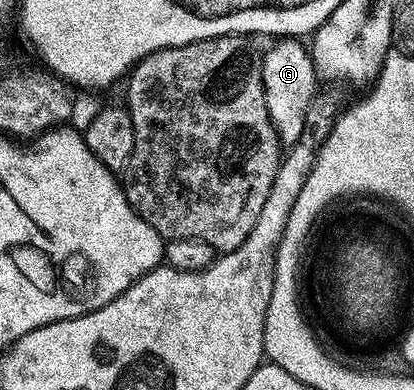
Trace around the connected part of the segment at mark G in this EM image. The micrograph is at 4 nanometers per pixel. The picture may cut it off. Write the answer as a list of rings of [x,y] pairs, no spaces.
[[[293,36],[280,39],[281,44],[270,48],[261,58],[261,75],[267,100],[267,112],[282,147],[290,148],[303,136],[303,120],[307,120],[307,108],[319,89],[319,75],[313,67],[313,55],[304,41]]]

